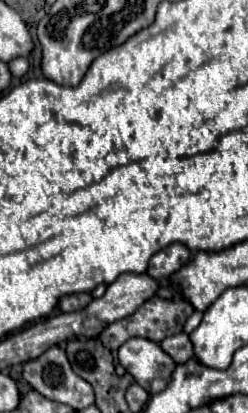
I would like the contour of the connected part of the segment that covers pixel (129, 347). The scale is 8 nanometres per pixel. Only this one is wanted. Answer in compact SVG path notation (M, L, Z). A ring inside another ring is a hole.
M132 337L118 349L118 359L122 367L144 387L150 395L166 389L172 379L176 363L158 343L144 337Z

